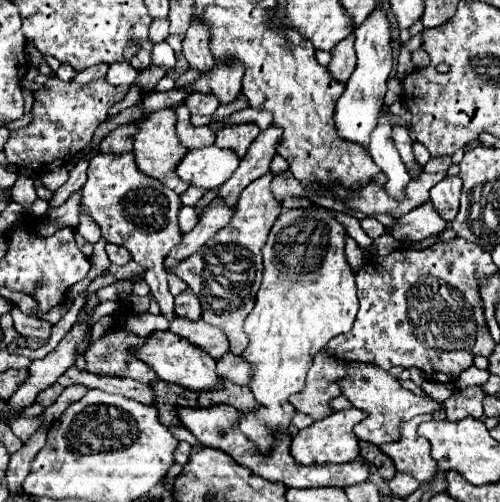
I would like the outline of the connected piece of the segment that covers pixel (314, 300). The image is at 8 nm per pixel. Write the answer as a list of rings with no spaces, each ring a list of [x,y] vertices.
[[[314,206],[282,212],[262,248],[264,280],[256,306],[244,322],[250,344],[242,354],[254,370],[250,390],[262,408],[246,412],[240,420],[240,430],[252,438],[260,452],[268,452],[276,444],[274,432],[290,426],[296,410],[288,398],[304,388],[314,354],[354,324],[358,296],[354,272],[344,256],[344,244],[346,228],[330,210]]]

